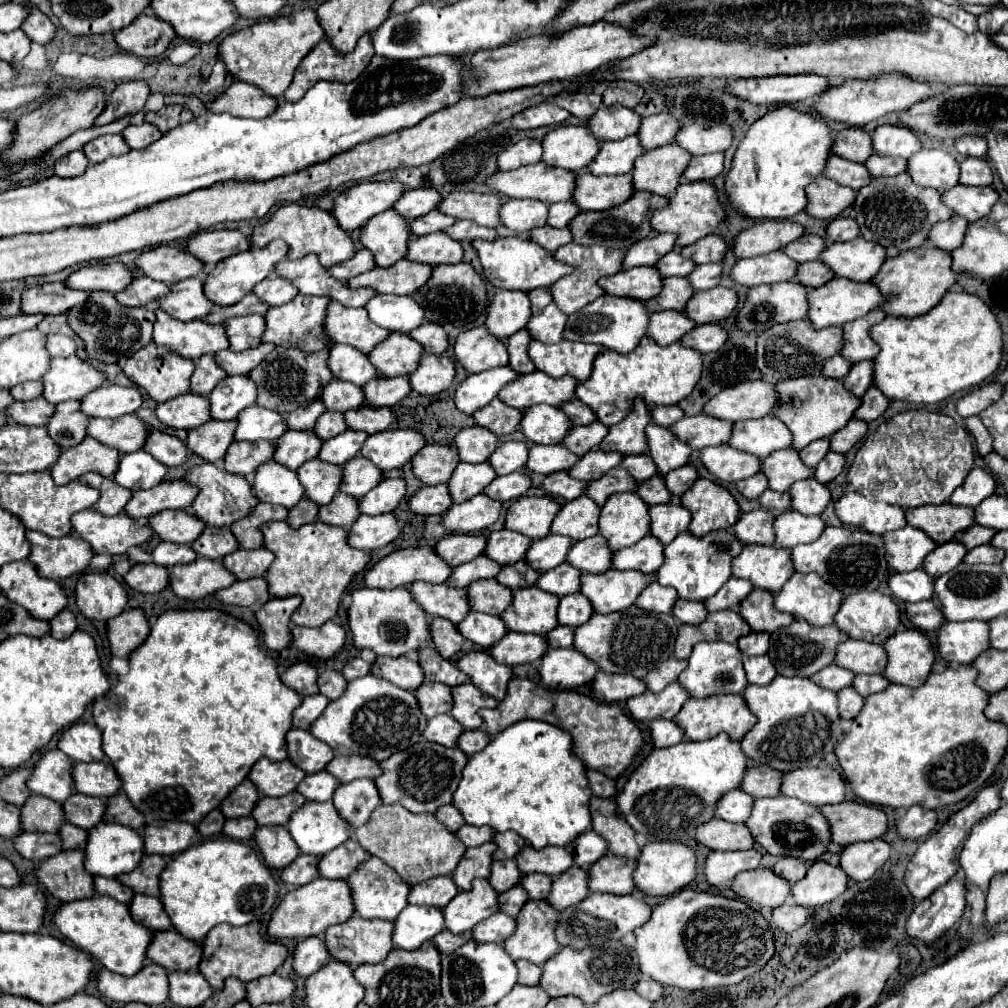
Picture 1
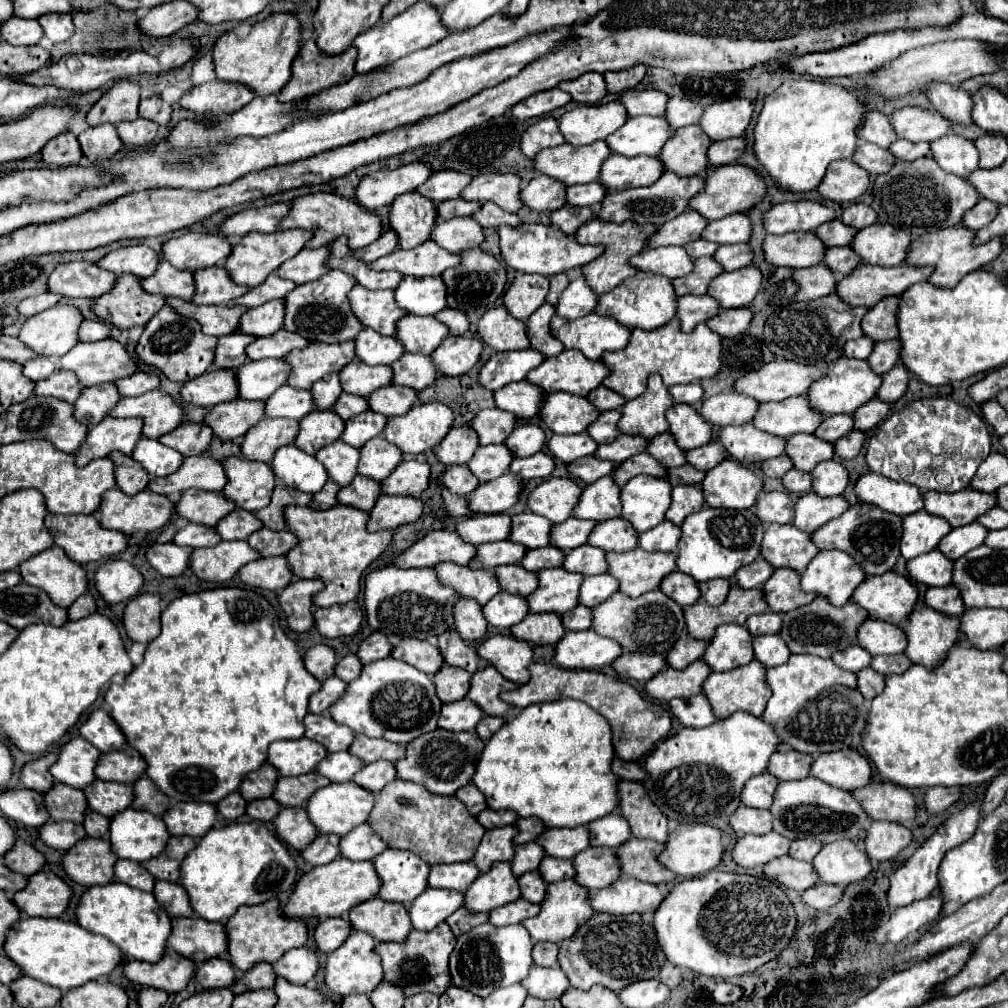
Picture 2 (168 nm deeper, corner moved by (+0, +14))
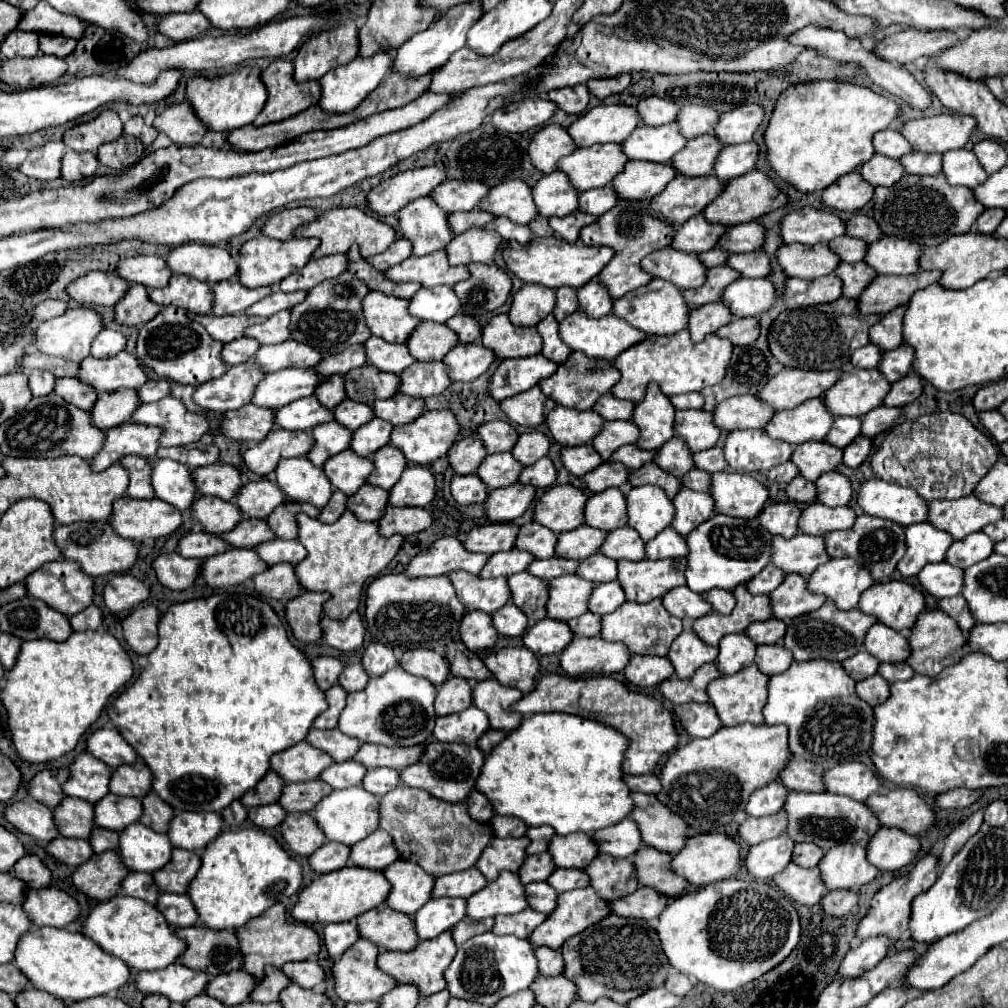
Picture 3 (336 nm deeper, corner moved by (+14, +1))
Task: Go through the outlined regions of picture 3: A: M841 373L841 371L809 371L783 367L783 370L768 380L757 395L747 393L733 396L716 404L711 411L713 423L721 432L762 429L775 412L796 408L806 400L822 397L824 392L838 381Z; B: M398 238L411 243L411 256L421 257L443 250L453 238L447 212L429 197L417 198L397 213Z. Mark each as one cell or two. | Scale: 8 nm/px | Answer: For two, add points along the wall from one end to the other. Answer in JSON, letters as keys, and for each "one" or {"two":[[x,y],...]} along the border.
{"A":{"two":[[756,396],[766,403],[775,411]]},"B":"one"}

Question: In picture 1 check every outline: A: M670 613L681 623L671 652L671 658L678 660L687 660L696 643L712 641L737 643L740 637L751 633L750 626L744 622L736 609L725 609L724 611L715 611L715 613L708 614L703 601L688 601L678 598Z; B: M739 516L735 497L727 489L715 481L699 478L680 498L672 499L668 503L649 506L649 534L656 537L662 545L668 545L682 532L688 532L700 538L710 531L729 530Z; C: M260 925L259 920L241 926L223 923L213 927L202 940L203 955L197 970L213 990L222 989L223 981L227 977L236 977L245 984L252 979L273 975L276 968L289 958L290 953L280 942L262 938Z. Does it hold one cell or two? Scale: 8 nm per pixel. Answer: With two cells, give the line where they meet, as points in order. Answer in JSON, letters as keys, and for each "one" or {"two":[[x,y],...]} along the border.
{"A":{"two":[[709,614],[698,624],[681,624]]},"B":{"two":[[679,498],[678,502],[691,516],[686,527],[687,531]]},"C":"one"}

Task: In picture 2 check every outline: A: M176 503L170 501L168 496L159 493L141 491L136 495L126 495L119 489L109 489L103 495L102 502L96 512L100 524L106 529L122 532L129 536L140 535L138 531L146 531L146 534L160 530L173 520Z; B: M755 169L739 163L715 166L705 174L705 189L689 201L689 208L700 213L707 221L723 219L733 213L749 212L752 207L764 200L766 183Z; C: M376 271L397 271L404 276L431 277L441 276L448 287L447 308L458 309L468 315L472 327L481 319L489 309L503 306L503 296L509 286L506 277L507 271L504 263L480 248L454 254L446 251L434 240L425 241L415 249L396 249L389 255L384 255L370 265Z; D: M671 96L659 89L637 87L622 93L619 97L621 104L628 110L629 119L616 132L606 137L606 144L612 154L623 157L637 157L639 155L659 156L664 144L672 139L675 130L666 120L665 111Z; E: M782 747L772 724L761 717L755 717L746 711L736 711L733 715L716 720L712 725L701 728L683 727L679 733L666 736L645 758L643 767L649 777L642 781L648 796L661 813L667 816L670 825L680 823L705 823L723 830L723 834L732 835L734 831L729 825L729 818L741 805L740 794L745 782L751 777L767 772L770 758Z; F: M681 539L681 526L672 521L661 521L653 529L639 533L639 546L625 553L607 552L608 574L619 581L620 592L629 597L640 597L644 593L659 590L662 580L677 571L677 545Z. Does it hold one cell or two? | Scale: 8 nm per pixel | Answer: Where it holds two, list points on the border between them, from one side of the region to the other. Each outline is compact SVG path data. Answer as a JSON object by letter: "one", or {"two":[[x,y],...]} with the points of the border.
{"A":"one","B":"one","C":{"two":[[461,254],[459,263],[447,268],[442,275]]},"D":{"two":[[664,116],[635,115],[629,117]]},"E":"one","F":{"two":[[639,545],[648,551],[672,550],[676,552]]}}

